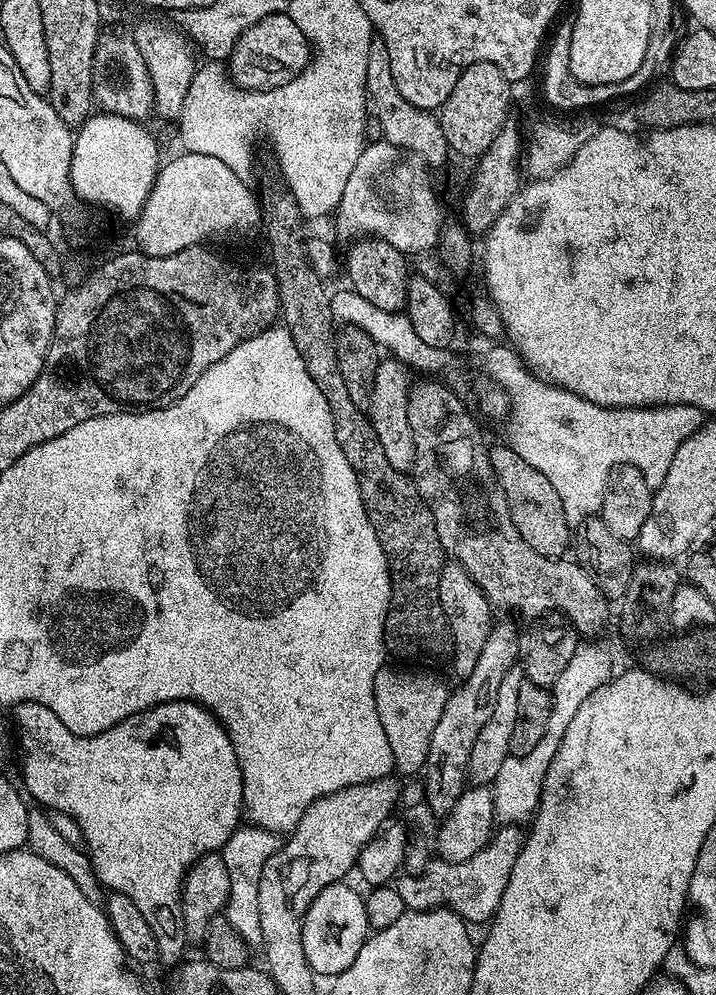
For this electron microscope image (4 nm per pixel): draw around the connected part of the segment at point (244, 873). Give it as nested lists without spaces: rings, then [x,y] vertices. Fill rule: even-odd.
[[[241,826],[226,841],[222,849],[222,855],[226,862],[226,874],[230,874],[230,894],[228,895],[226,919],[228,925],[249,946],[260,946],[263,942],[261,923],[258,918],[258,886],[263,867],[267,860],[280,850],[281,845],[281,837],[275,832],[255,826]]]

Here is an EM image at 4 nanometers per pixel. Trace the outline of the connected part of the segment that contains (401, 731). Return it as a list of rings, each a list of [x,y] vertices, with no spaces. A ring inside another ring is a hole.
[[[391,666],[382,667],[380,668],[378,674],[375,675],[375,680],[374,680],[375,706],[376,706],[376,709],[378,710],[379,721],[382,722],[382,728],[386,730],[386,738],[387,738],[387,742],[389,742],[390,744],[393,767],[395,768],[395,771],[398,774],[400,772],[402,774],[416,773],[417,775],[418,773],[421,773],[423,771],[424,764],[428,760],[430,737],[432,734],[434,734],[434,729],[436,726],[438,726],[438,722],[441,721],[442,712],[443,710],[445,710],[446,702],[448,701],[448,697],[450,695],[450,688],[447,688],[445,682],[438,675],[432,673],[435,671],[432,671],[431,669],[407,668],[404,666],[396,666],[396,667],[400,667],[400,668],[391,668]]]

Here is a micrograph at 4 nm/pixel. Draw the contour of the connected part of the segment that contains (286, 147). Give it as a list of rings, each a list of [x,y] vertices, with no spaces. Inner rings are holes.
[[[336,40],[336,56],[360,56],[360,76],[348,76],[348,72],[336,72],[336,76],[298,74],[277,88],[245,90],[236,87],[225,73],[223,76],[220,72],[207,72],[202,66],[197,67],[178,117],[183,151],[210,154],[210,158],[226,162],[234,174],[248,178],[252,172],[252,143],[259,136],[265,136],[276,155],[276,164],[284,175],[283,183],[300,207],[301,217],[331,217],[340,206],[342,190],[346,190],[346,182],[366,143],[363,120],[363,116],[366,116],[364,79],[372,42],[373,40]]]

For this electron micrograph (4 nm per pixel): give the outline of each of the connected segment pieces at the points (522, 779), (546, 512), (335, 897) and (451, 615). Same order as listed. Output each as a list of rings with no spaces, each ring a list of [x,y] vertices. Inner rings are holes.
[[[596,642],[577,643],[574,650],[574,658],[566,665],[566,670],[562,670],[558,682],[550,686],[552,694],[552,713],[550,722],[546,726],[546,734],[542,734],[542,742],[534,746],[525,756],[514,756],[509,754],[506,762],[502,762],[502,770],[498,770],[495,780],[490,787],[494,798],[494,810],[497,821],[504,826],[520,826],[531,821],[535,811],[540,807],[540,795],[542,786],[546,778],[546,770],[550,770],[550,762],[566,734],[566,726],[570,726],[574,714],[578,714],[582,702],[598,690],[606,681],[612,679],[614,669],[612,669],[612,656],[600,644]]]
[[[507,443],[493,447],[488,457],[496,475],[496,481],[504,496],[508,499],[510,518],[522,534],[522,538],[534,551],[543,556],[560,558],[568,548],[568,539],[573,539],[573,529],[566,522],[566,510],[562,510],[562,498],[558,498],[558,490],[550,486],[543,474],[538,474],[530,462],[521,458]]]
[[[348,882],[328,885],[314,898],[304,916],[301,942],[305,960],[317,977],[335,978],[354,962],[354,958],[358,958],[358,950],[362,950],[369,935],[364,896],[356,893]]]
[[[455,562],[445,563],[440,572],[440,585],[438,586],[440,605],[446,614],[448,633],[452,635],[452,655],[450,665],[460,678],[468,676],[470,670],[474,670],[478,658],[482,654],[482,646],[486,646],[486,638],[491,634],[494,627],[494,609],[489,604],[486,594],[466,574],[466,570]]]

